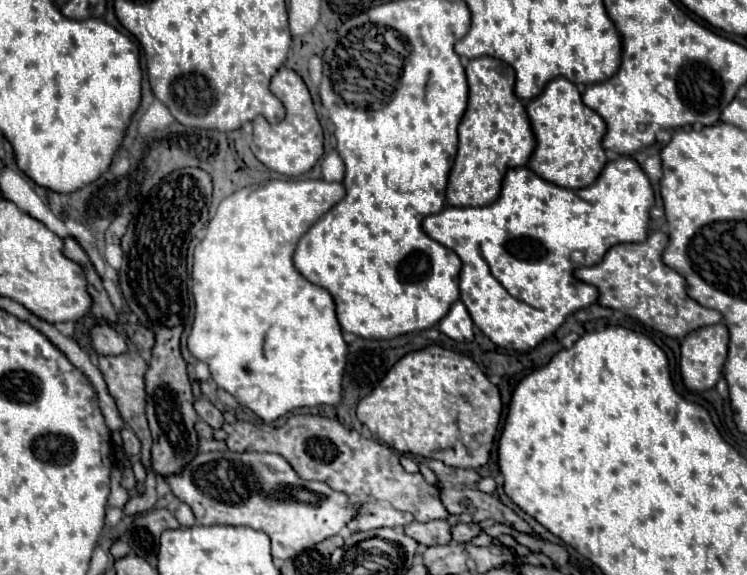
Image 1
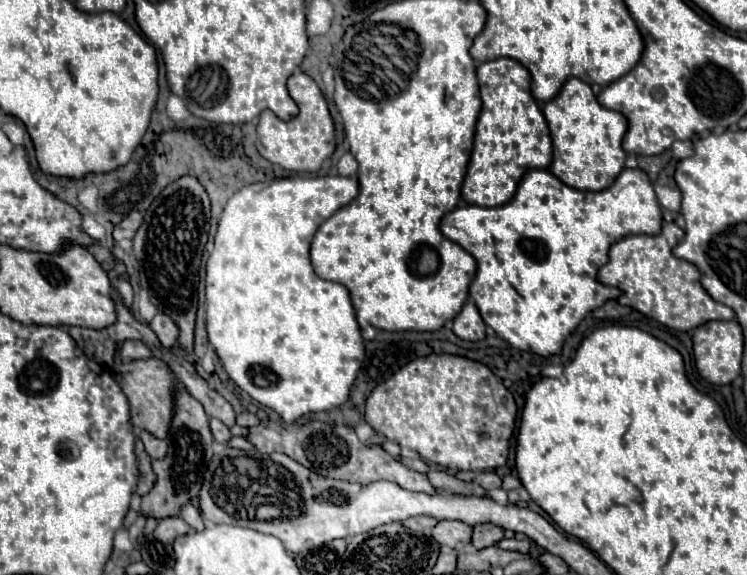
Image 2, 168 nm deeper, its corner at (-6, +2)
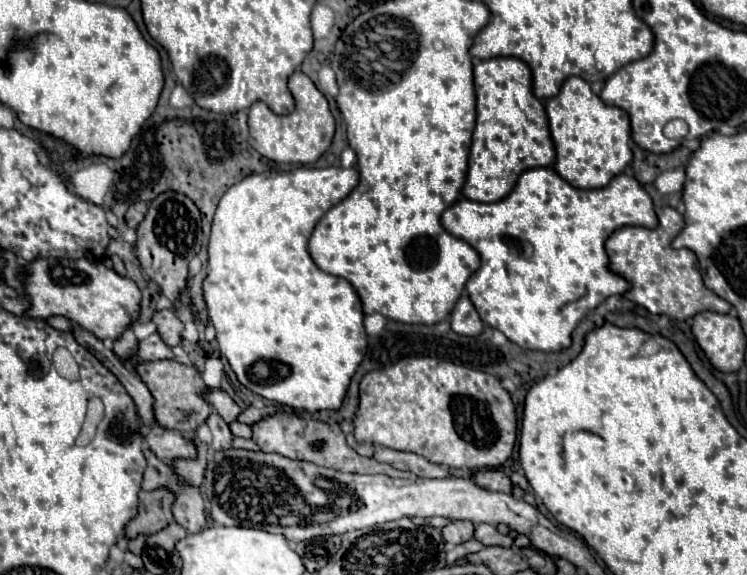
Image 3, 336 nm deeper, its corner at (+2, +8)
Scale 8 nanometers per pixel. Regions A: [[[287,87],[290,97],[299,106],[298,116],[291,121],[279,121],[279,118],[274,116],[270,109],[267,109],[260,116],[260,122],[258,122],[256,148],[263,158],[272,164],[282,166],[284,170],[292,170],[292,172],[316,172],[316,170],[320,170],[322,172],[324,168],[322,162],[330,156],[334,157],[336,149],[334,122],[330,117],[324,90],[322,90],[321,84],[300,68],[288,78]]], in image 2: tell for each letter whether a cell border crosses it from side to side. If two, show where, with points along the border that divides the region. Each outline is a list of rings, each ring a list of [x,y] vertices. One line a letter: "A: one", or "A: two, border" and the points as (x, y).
A: one

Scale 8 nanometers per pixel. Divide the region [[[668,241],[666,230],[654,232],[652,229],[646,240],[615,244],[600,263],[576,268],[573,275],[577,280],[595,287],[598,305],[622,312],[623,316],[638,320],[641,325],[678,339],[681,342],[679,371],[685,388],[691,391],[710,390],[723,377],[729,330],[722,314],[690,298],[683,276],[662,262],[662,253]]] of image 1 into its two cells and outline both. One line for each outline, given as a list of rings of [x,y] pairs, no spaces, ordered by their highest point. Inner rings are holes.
[[[652,229],[646,240],[615,244],[600,263],[576,268],[573,275],[577,280],[595,287],[598,305],[622,312],[623,316],[638,320],[641,325],[681,342],[690,332],[723,322],[723,316],[718,310],[705,308],[690,298],[683,276],[662,262],[662,253],[668,241],[666,230],[654,232]]]
[[[724,322],[704,326],[684,337],[680,345],[679,371],[685,388],[691,391],[705,391],[715,387],[719,379],[723,377],[728,343],[729,330]]]

